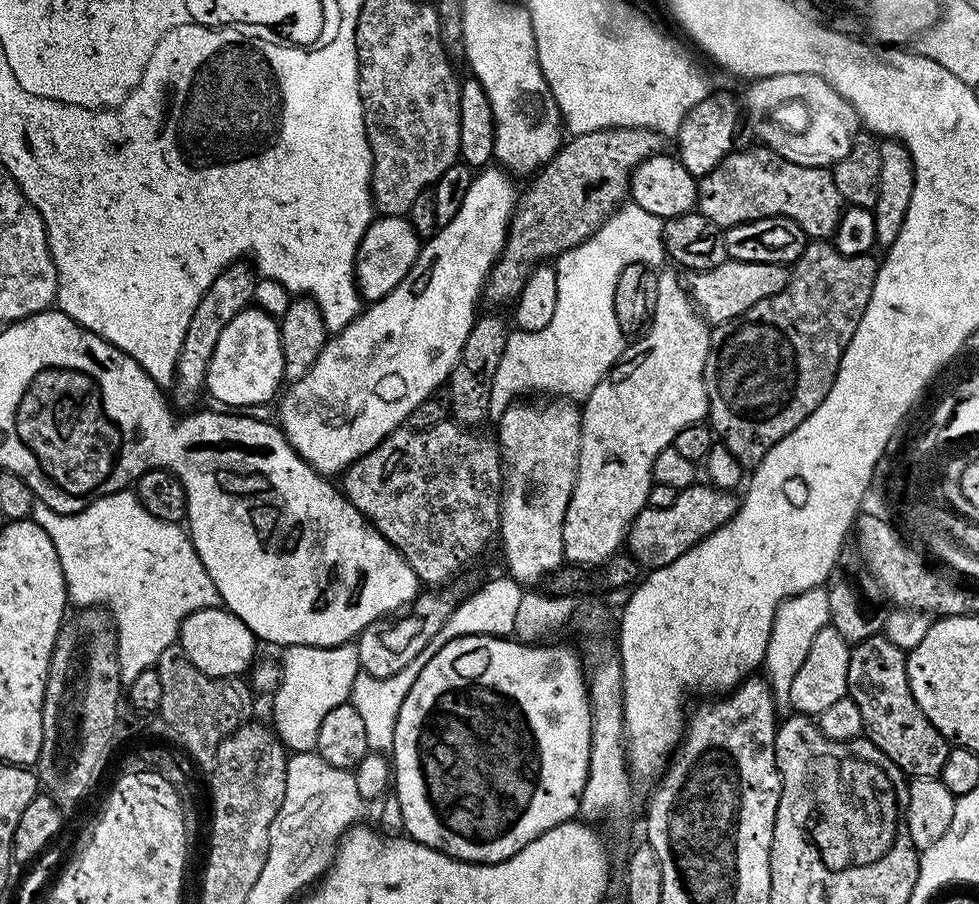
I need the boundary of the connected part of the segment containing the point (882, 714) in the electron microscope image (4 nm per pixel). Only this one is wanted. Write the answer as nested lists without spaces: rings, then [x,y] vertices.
[[[882,634],[851,645],[851,650],[848,696],[862,714],[863,735],[868,743],[878,746],[894,766],[901,768],[905,777],[939,777],[950,741],[922,714],[918,702],[914,702],[914,694],[910,694],[907,655]]]

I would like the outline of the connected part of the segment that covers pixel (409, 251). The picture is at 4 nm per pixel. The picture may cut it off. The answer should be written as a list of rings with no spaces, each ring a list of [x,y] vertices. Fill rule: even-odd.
[[[385,216],[373,219],[356,251],[356,286],[365,301],[381,300],[414,266],[422,247],[421,237],[416,235],[412,224],[402,216]]]

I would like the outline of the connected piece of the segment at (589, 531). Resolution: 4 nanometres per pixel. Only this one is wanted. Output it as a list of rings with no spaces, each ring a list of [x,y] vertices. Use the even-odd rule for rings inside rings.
[[[661,271],[656,281],[658,294],[646,331],[625,347],[623,357],[604,375],[602,382],[594,386],[582,404],[582,446],[578,452],[578,474],[570,506],[566,508],[566,522],[562,526],[564,559],[576,566],[600,566],[621,551],[628,527],[648,503],[653,485],[654,458],[658,458],[663,448],[672,447],[672,439],[678,430],[701,423],[708,414],[704,367],[712,341],[710,325],[692,303],[687,287],[674,273]]]

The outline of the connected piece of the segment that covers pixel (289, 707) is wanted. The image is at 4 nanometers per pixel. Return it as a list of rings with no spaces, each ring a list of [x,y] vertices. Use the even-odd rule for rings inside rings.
[[[349,642],[329,648],[290,644],[283,652],[284,657],[278,660],[280,682],[274,689],[270,724],[289,753],[311,752],[316,746],[322,718],[334,706],[349,703],[356,675],[361,672],[358,650],[355,643]]]

